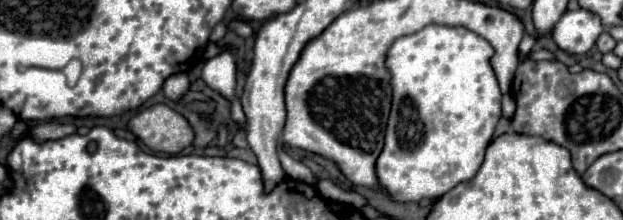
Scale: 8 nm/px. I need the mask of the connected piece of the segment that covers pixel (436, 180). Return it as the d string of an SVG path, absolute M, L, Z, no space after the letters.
M430 24L410 38L398 38L386 56L392 72L392 110L386 126L384 148L376 160L376 176L382 192L396 202L418 202L422 198L436 200L456 184L476 176L484 162L484 150L494 136L502 116L498 82L490 66L492 46L466 28L446 28Z

